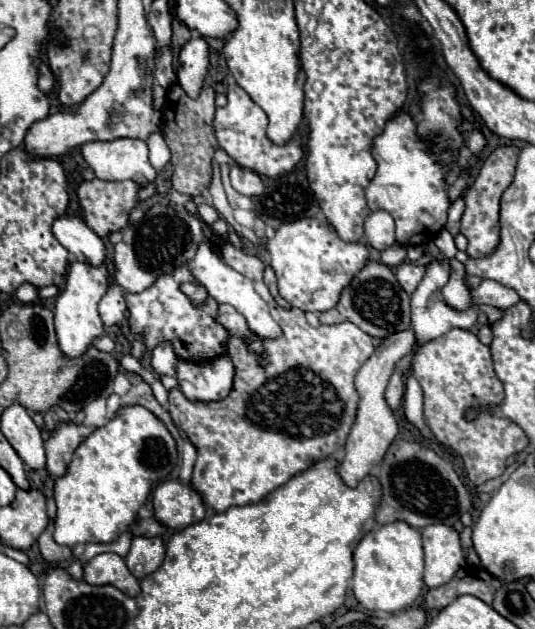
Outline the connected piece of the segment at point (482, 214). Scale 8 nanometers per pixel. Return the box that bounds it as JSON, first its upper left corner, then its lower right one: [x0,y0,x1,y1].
[461,146,519,258]

